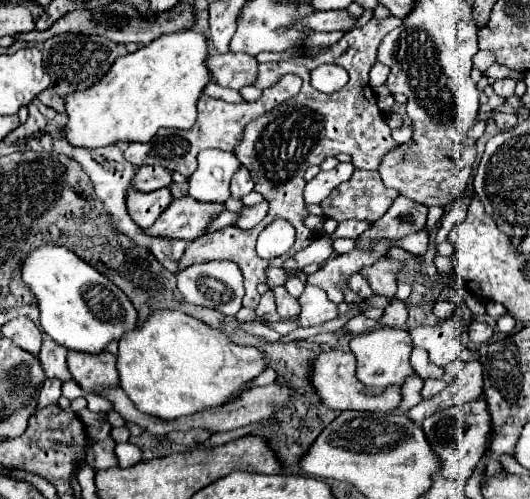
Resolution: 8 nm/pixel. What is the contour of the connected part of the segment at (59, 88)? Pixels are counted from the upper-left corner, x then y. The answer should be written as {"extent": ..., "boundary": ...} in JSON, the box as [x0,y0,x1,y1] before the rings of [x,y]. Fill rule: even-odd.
{"extent":[35,34,127,114],"boundary":[[[59,34],[47,42],[37,42],[35,46],[41,50],[43,66],[51,76],[49,88],[37,98],[59,114],[65,114],[63,100],[67,94],[77,90],[87,90],[89,86],[97,84],[97,80],[101,80],[109,72],[113,62],[127,54],[123,44],[115,44],[101,36],[83,36],[83,34]]]}

